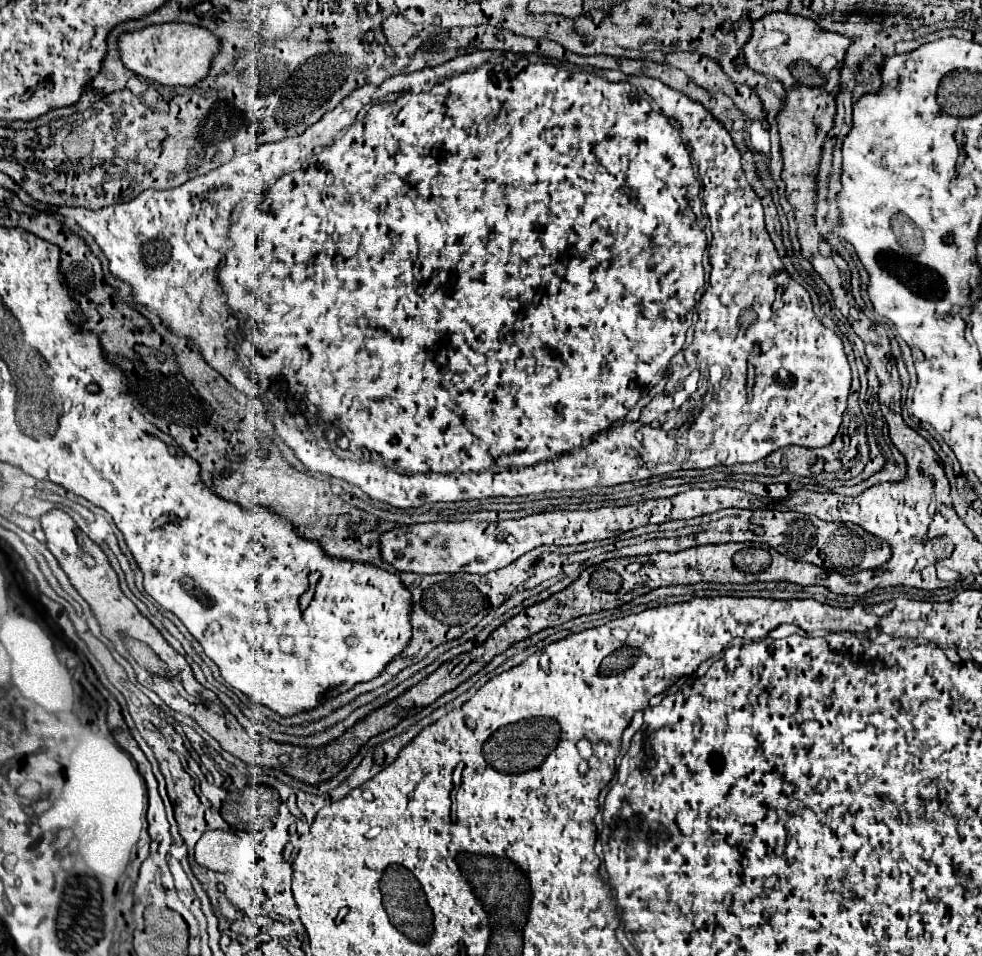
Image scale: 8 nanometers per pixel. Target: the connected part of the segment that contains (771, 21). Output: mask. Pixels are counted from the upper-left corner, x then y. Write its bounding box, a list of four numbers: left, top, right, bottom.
[745,13,853,301]

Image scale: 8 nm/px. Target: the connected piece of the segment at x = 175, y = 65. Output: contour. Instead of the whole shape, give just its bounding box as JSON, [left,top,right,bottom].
[119,23,221,87]

